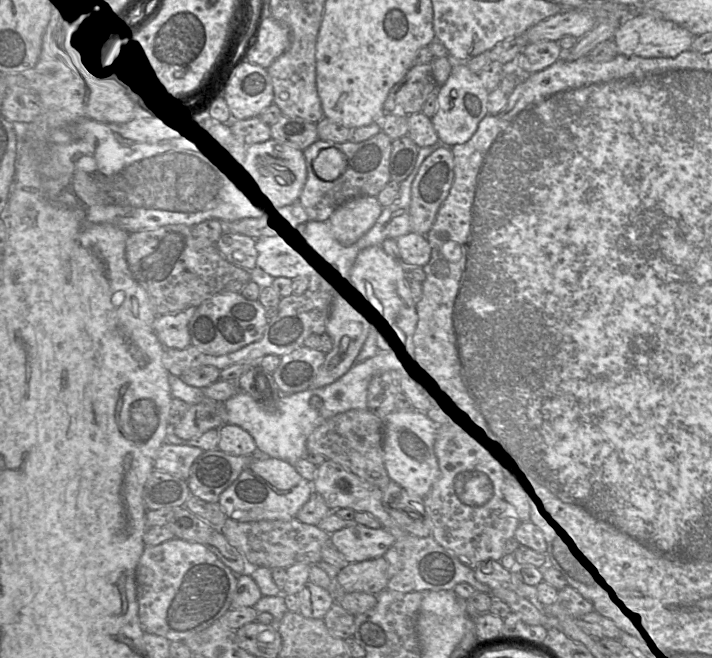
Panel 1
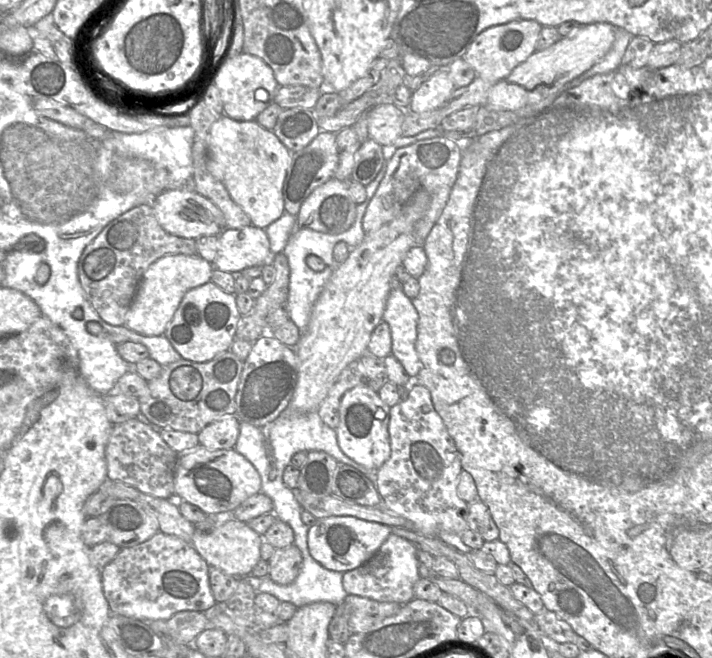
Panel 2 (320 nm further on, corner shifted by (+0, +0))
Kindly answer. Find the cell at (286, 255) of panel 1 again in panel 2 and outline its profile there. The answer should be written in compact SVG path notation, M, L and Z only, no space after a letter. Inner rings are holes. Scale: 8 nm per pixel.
M253 225L244 228L225 229L218 237L218 255L212 263L217 270L237 273L252 266L270 265L270 257L275 255L270 250L270 242L265 229Z

